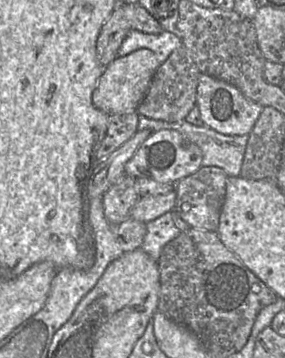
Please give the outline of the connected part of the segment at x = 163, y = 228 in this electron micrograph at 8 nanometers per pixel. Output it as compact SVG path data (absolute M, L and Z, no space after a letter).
M172 211L148 222L146 227L147 233L141 245L141 249L154 261L158 262L164 246L177 238L181 230L174 224Z

